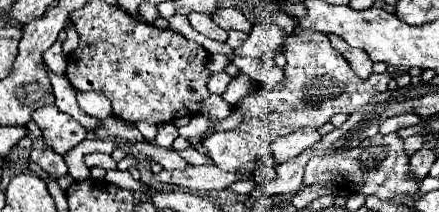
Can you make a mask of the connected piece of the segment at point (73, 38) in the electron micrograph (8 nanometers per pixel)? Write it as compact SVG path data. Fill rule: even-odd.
M68 25L66 27L66 33L68 33L68 37L66 37L64 45L62 45L62 51L64 51L64 55L70 55L72 51L76 51L80 39L78 39L78 31L74 29L74 25Z

